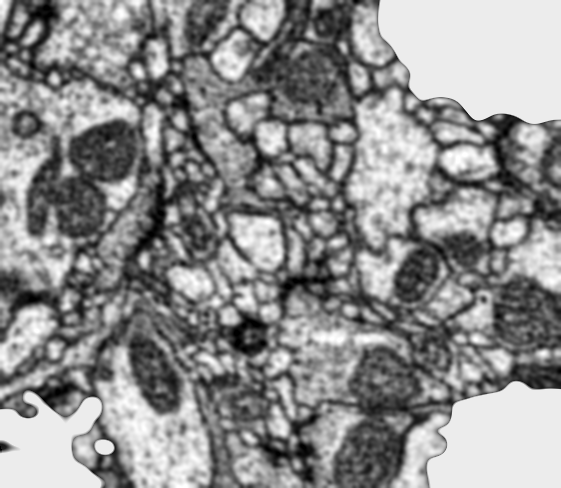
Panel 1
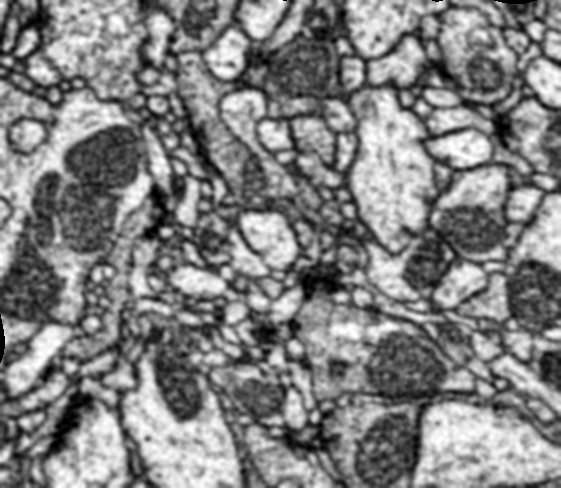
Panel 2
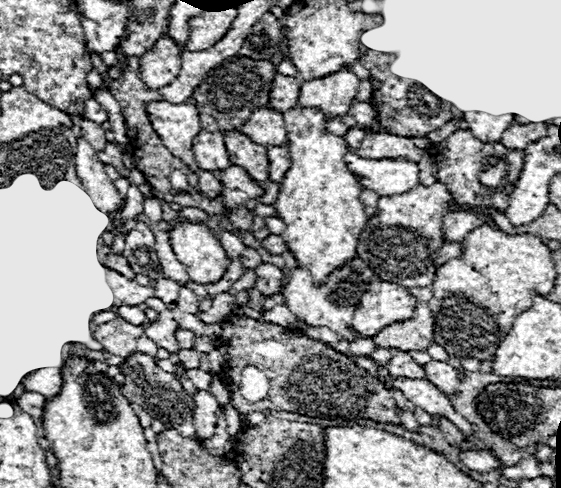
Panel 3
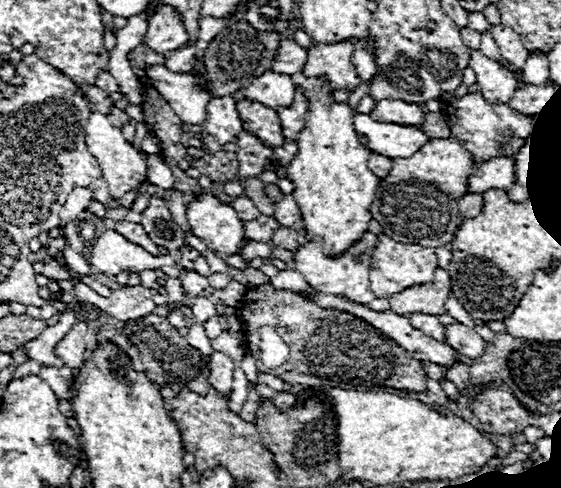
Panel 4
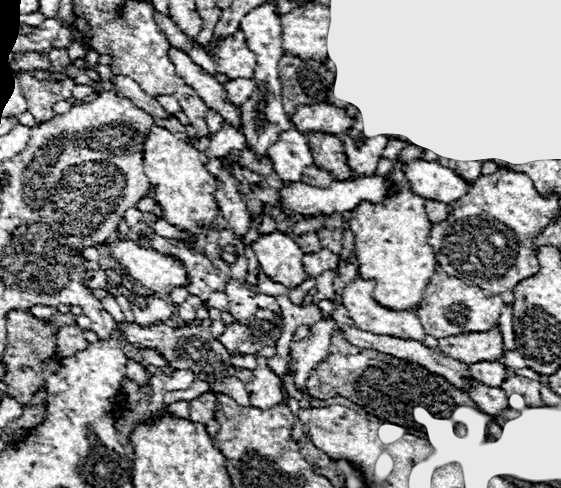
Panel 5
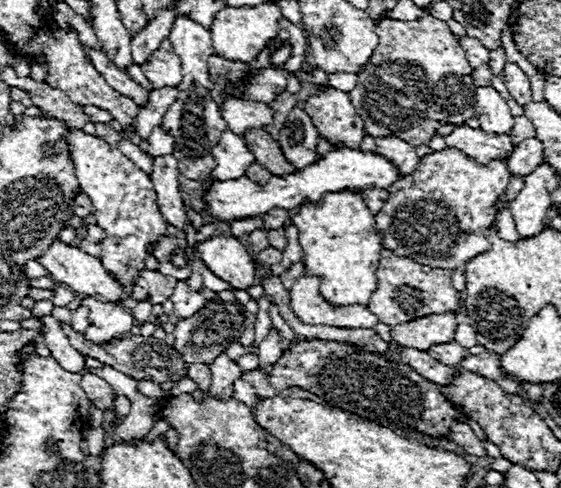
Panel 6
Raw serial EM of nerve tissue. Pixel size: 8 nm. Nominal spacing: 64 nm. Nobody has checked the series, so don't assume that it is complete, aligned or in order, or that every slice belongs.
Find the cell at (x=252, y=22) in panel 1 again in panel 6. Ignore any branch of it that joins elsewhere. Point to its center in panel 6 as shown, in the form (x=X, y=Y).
(x=239, y=35)

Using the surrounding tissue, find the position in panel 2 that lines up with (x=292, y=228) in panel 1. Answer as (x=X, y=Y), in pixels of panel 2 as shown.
(x=300, y=220)

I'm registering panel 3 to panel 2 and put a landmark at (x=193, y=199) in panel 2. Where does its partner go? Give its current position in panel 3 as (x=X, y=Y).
(x=122, y=204)

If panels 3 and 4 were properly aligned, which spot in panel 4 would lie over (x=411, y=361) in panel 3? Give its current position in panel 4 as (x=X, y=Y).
(x=429, y=320)

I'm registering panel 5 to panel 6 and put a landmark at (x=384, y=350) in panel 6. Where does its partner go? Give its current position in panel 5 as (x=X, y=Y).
(x=428, y=366)

